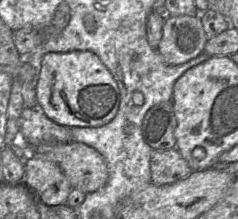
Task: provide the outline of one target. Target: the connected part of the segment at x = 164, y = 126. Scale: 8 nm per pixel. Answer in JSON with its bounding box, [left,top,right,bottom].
[142,100,176,151]

